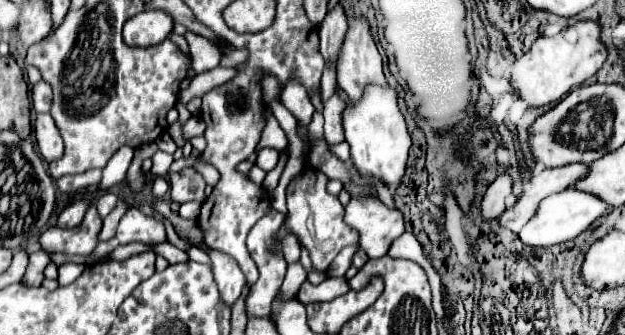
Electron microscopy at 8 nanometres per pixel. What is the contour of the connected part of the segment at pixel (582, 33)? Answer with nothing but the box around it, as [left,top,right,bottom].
[511,19,609,107]

